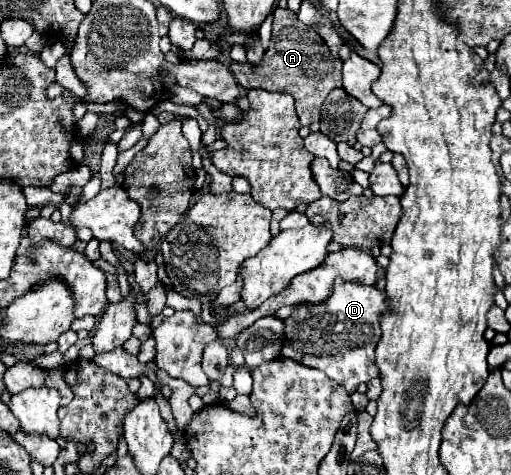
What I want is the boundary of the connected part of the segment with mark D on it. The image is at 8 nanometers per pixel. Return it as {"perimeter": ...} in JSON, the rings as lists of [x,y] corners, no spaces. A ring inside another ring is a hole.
{"perimeter":[[[337,282],[329,300],[313,308],[301,306],[293,312],[291,322],[289,318],[285,320],[283,356],[325,372],[331,380],[353,394],[361,382],[369,382],[379,376],[375,348],[381,338],[379,320],[385,314],[389,314],[385,290],[379,290],[375,284]]]}

